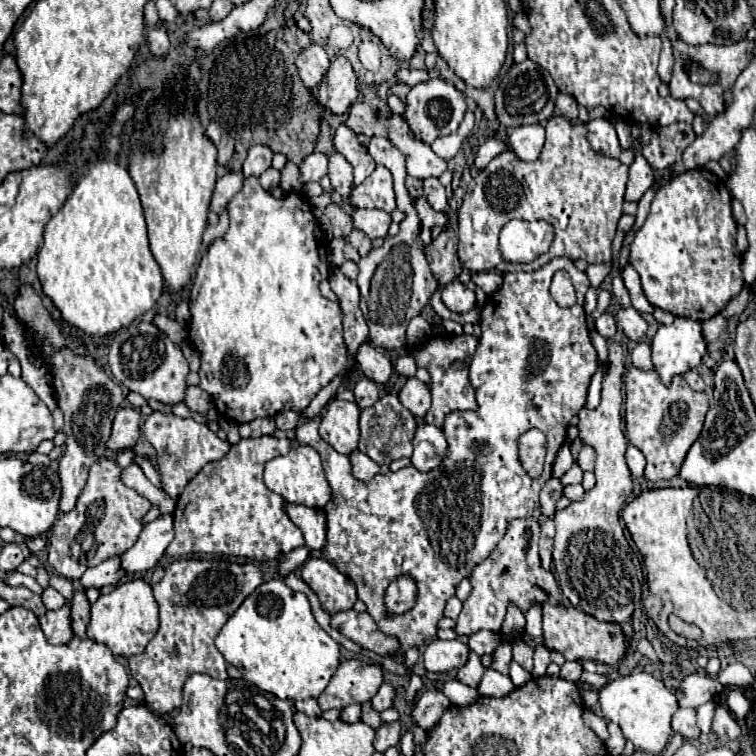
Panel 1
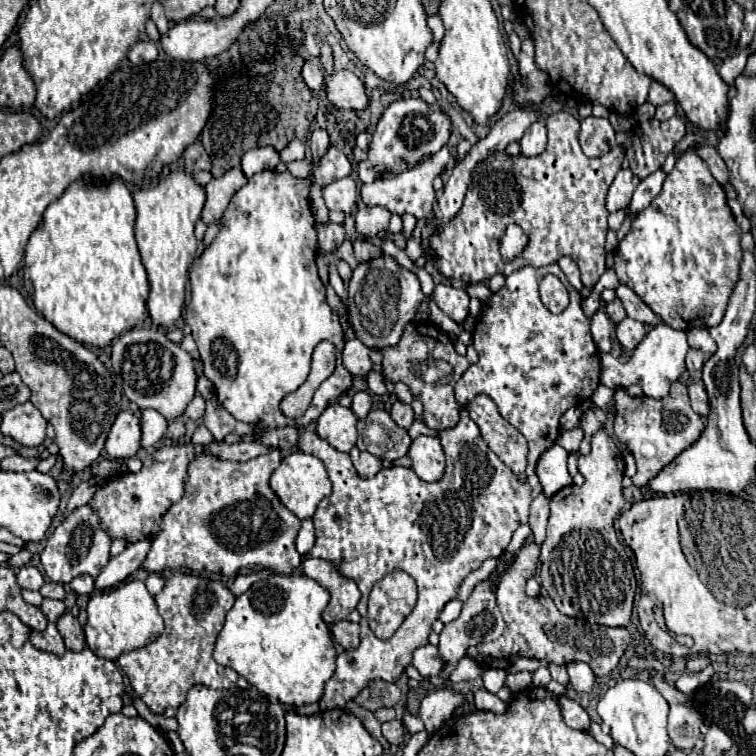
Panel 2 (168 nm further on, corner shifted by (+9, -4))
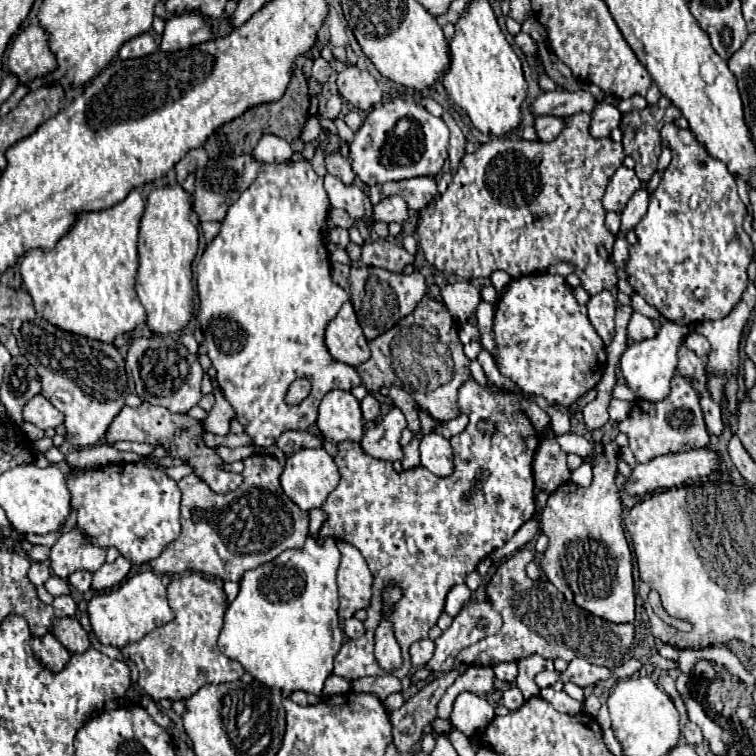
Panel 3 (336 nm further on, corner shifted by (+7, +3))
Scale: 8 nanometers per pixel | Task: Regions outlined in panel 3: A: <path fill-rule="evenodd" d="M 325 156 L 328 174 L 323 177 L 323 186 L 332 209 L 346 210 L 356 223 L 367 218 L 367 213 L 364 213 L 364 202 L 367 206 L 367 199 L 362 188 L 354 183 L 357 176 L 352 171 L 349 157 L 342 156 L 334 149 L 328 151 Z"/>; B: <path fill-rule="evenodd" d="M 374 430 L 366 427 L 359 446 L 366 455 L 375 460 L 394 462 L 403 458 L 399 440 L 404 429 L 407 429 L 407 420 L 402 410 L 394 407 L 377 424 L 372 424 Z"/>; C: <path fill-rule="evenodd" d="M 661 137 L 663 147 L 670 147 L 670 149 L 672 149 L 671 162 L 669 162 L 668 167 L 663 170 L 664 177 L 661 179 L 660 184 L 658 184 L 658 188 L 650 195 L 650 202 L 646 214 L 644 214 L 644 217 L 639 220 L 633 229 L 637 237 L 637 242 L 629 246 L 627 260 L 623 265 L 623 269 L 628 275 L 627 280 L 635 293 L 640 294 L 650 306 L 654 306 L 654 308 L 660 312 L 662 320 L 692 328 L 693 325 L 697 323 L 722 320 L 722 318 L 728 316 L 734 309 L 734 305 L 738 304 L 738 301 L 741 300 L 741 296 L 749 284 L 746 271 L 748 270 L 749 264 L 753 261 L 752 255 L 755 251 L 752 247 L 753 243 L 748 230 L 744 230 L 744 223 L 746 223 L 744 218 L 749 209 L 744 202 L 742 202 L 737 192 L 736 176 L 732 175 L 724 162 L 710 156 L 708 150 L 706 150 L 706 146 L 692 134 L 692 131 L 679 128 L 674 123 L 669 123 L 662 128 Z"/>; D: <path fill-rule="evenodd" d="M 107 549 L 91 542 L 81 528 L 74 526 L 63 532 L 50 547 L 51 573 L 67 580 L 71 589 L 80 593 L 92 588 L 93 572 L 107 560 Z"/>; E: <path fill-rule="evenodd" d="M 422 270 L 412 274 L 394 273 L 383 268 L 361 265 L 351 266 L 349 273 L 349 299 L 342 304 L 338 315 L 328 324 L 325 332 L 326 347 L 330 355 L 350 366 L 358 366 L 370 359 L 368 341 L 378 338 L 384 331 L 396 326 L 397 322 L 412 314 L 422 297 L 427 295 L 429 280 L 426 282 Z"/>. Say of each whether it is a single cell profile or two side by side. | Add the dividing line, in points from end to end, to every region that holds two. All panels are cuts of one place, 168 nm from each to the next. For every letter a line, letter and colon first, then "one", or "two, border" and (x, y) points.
A: two, border (328, 173), (339, 177), (345, 183), (353, 183)
B: one
C: one
D: two, border (92, 573), (85, 569), (76, 570), (67, 579)
E: two, border (349, 299), (363, 335), (368, 340)

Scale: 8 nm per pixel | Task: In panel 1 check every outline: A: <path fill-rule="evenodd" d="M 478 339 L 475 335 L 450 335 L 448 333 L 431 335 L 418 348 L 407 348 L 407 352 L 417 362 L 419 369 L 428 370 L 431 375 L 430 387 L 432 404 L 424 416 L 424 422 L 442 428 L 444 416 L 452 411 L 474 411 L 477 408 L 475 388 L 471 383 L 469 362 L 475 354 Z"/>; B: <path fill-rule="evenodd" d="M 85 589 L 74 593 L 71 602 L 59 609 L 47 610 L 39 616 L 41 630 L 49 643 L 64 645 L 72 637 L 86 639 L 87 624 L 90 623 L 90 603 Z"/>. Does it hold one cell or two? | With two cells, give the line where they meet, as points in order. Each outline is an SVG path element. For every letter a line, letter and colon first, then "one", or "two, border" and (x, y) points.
A: one
B: two, border (70, 602), (69, 619), (74, 635)

